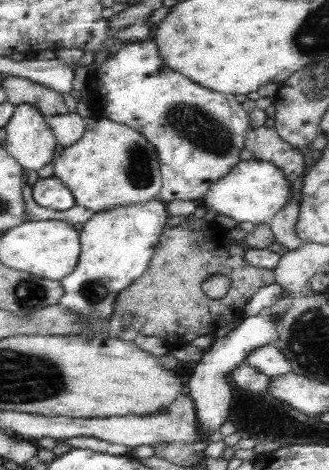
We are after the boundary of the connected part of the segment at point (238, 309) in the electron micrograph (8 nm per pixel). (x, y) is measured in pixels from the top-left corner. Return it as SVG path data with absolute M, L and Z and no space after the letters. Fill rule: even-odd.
M192 219L191 223L182 223L171 227L166 225L150 264L146 272L134 280L128 288L119 292L114 302L116 315L130 315L132 322L128 330L136 331L138 335L154 336L162 339L165 345L174 350L191 344L198 336L212 335L237 319L243 318L243 308L246 303L264 286L274 283L273 269L258 268L257 265L248 263L245 259L245 249L234 239L228 238L227 230L216 223L205 219ZM212 275L226 275L230 279L230 290L226 296L212 299L205 295L201 289L202 282Z

